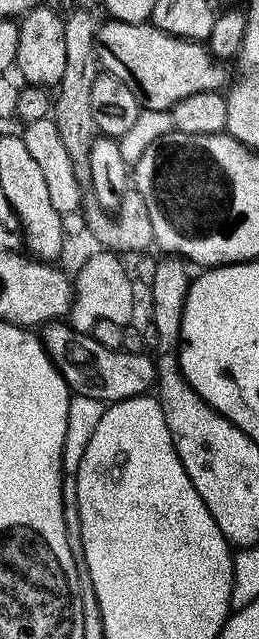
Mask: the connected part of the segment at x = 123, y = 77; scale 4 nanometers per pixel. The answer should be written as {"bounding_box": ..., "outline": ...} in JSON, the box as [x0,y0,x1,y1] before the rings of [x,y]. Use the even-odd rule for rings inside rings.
{"bounding_box":[96,18,225,111],"outline":[[[107,18],[106,24],[99,26],[96,31],[96,50],[101,70],[107,75],[116,77],[136,93],[139,104],[148,111],[170,111],[177,103],[184,101],[184,97],[192,97],[192,93],[204,93],[225,88],[225,62],[214,58],[205,42],[192,39],[181,39],[175,35],[164,33],[154,26],[153,22],[125,23],[119,19]]]}

